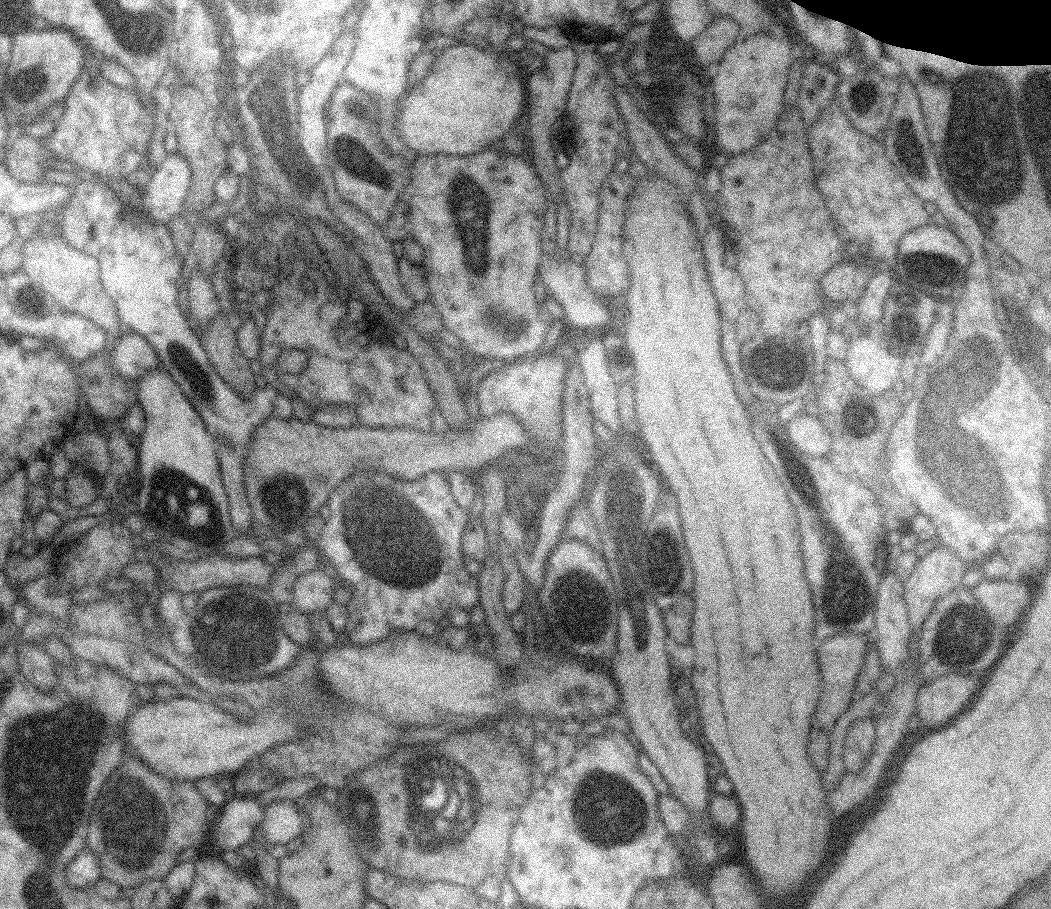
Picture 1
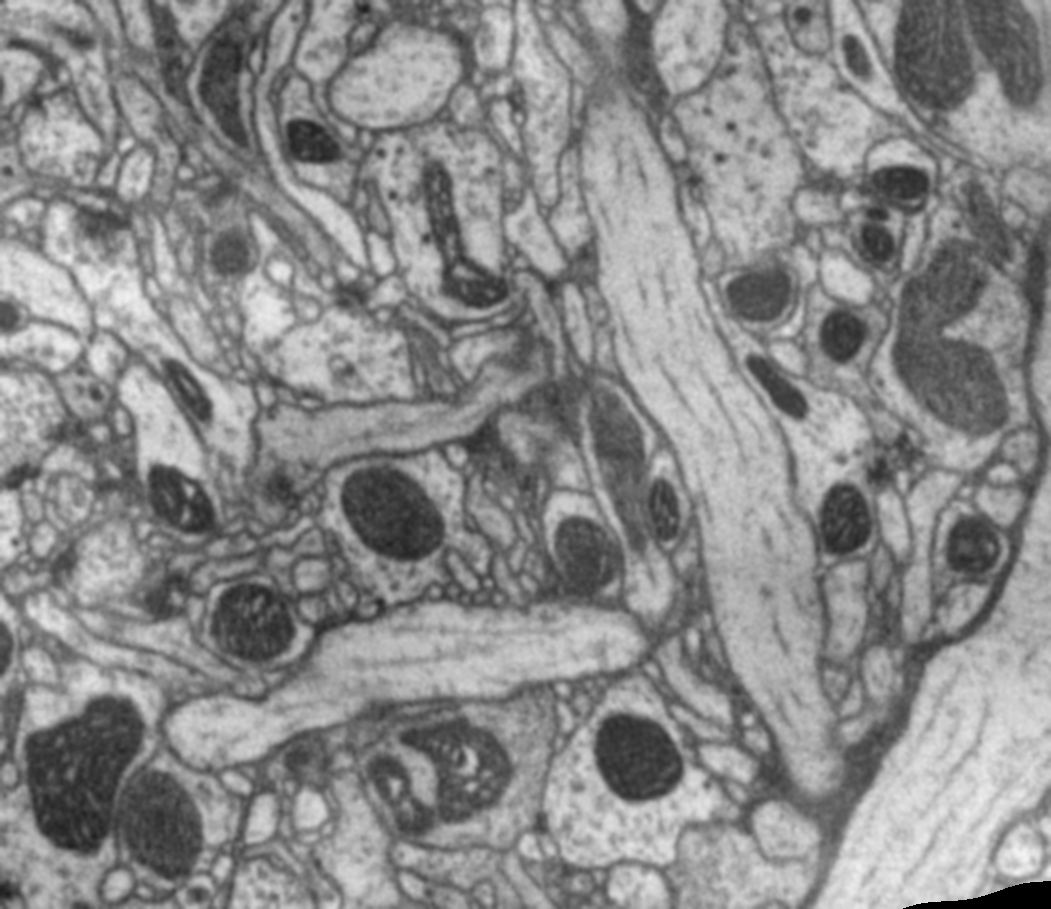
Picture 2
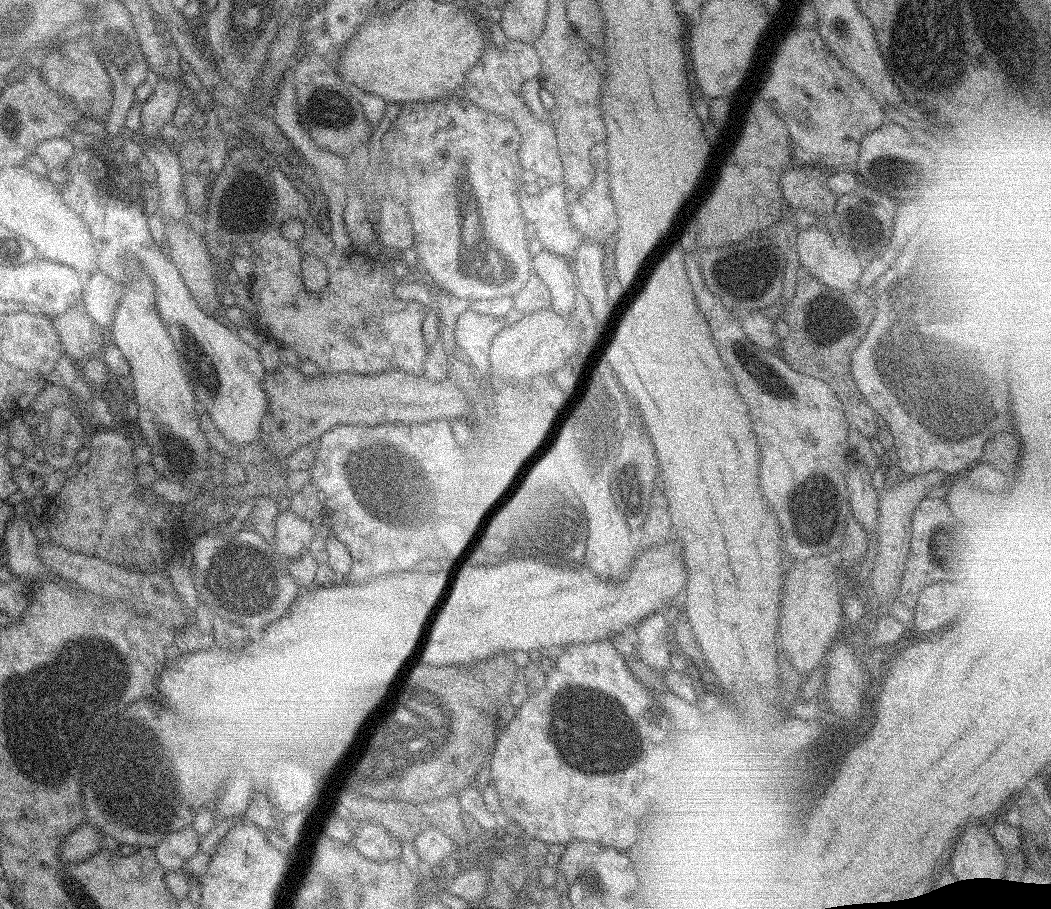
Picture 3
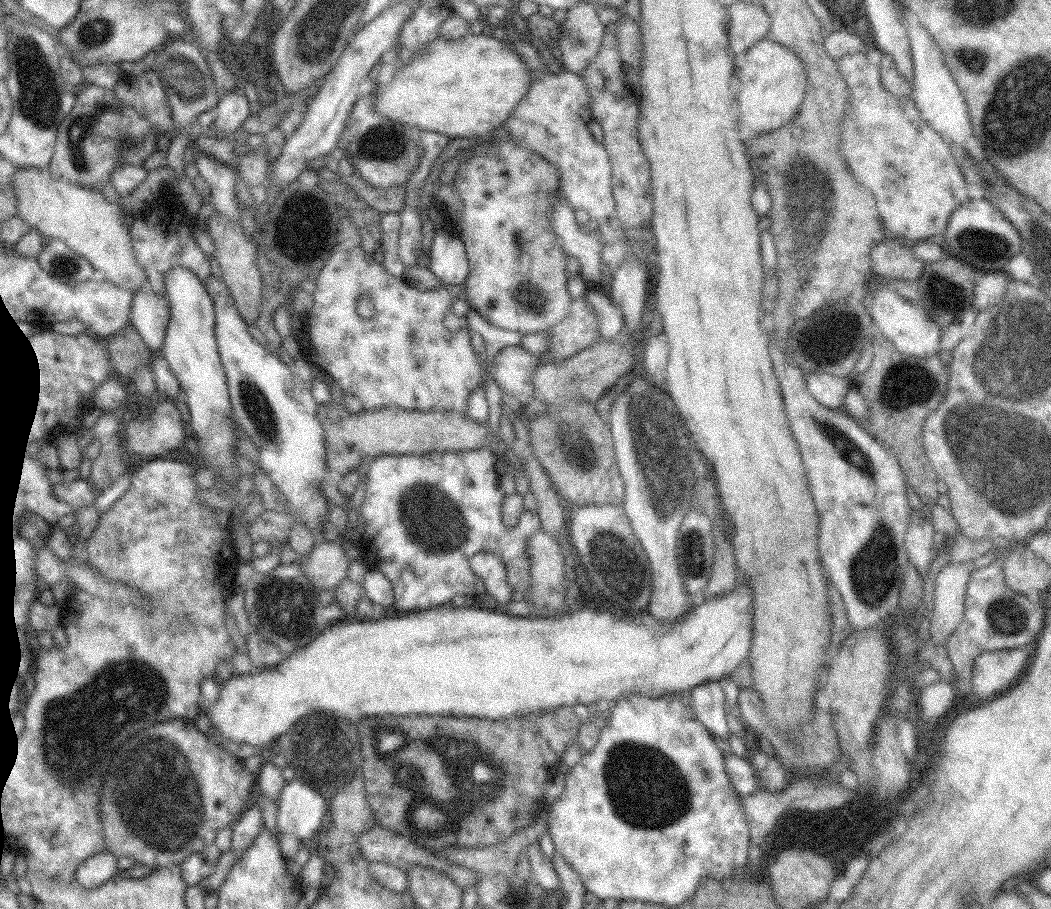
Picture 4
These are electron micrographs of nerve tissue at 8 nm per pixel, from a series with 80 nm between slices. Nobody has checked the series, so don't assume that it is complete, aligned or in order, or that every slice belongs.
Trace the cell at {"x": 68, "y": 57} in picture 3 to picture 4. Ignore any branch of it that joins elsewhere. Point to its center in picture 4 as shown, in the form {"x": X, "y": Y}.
{"x": 146, "y": 93}

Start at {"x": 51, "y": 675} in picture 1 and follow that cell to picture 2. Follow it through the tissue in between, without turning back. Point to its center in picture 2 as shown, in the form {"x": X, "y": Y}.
{"x": 41, "y": 666}

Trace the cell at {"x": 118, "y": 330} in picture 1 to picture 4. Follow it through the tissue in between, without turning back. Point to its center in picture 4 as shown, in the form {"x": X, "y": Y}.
{"x": 61, "y": 210}

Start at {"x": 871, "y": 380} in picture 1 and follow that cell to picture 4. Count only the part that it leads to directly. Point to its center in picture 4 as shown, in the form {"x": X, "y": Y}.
{"x": 913, "y": 333}

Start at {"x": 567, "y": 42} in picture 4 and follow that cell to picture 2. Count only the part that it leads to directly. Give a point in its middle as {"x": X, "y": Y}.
{"x": 492, "y": 45}

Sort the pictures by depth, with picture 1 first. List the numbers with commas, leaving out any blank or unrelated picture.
1, 2, 3, 4

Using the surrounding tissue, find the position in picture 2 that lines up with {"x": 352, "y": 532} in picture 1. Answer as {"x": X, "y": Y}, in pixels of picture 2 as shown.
{"x": 351, "y": 511}

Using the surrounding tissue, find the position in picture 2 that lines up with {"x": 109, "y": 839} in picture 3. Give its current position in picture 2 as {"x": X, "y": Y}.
{"x": 136, "y": 887}

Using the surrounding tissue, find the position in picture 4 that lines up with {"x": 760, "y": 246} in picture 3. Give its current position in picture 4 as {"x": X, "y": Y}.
{"x": 841, "y": 314}

